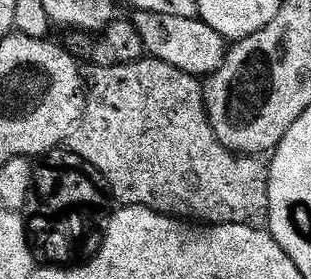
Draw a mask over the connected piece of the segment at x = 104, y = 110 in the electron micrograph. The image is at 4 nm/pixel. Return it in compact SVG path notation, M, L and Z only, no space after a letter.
M152 58L108 69L104 75L105 80L88 89L85 114L75 129L71 148L104 181L118 205L149 208L160 216L172 216L201 226L248 224L251 228L264 229L268 225L269 170L266 161L228 152L219 138L215 138L205 109L203 84L198 77Z

